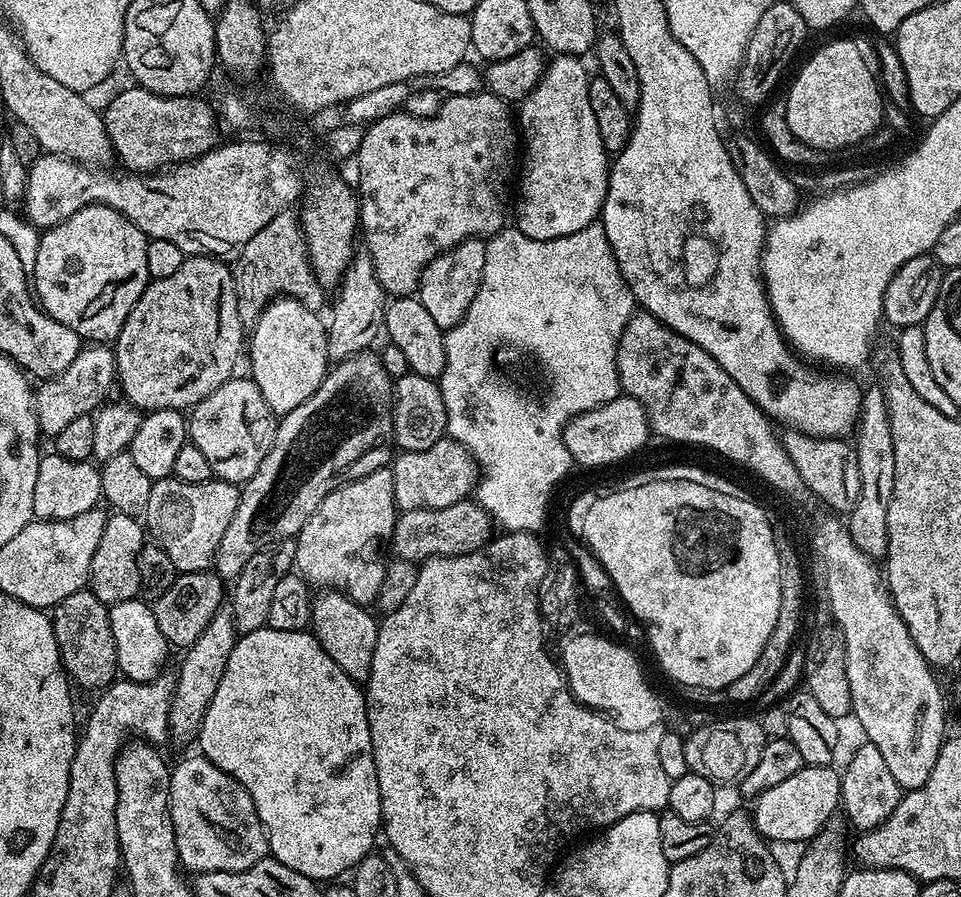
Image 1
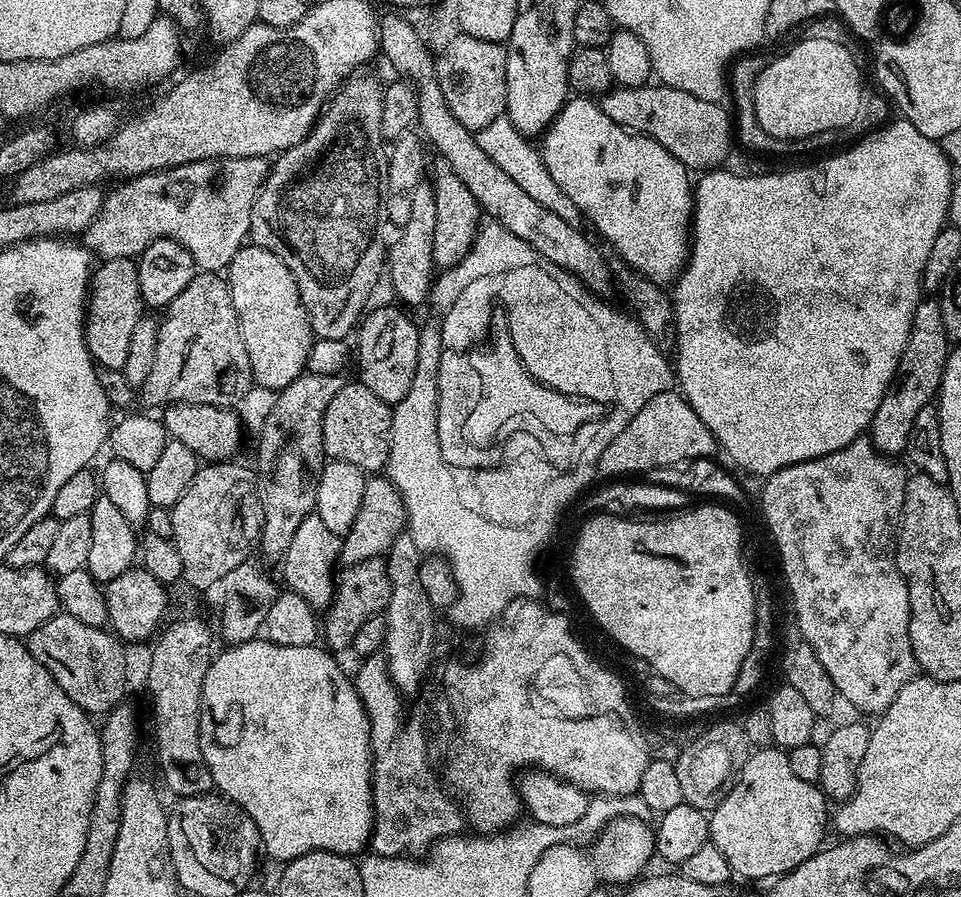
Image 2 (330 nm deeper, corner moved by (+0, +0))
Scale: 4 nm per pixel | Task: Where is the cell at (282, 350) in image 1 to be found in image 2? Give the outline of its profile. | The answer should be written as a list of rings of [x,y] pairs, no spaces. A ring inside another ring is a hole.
[[[249,243],[228,263],[226,279],[238,314],[242,342],[246,342],[246,354],[250,354],[253,381],[278,394],[294,378],[305,375],[314,339],[294,274],[286,270],[278,254],[270,254],[270,250]]]

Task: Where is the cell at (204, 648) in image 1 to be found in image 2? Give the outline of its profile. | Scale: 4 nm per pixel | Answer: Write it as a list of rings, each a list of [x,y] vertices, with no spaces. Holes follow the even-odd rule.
[[[305,374],[294,378],[294,382],[290,382],[290,386],[282,389],[273,399],[276,401],[260,428],[260,449],[256,456],[260,459],[258,487],[264,524],[260,528],[258,548],[264,551],[265,561],[283,561],[298,526],[302,526],[302,518],[316,511],[316,491],[326,463],[322,418],[326,414],[326,406],[330,406],[330,398],[342,390],[344,383],[343,375]]]

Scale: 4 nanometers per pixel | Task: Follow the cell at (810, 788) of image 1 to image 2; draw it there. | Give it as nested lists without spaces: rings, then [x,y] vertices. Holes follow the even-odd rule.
[[[773,746],[749,755],[732,789],[711,809],[708,835],[737,877],[767,881],[793,872],[819,852],[825,843],[824,827],[829,824],[830,804],[824,793],[817,785],[797,778],[787,751]]]

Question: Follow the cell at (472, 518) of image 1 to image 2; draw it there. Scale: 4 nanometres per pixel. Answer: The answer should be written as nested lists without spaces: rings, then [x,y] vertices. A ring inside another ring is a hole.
[[[377,558],[347,565],[339,573],[336,593],[322,616],[322,640],[325,640],[323,643],[336,654],[340,654],[343,648],[351,649],[354,634],[358,634],[358,630],[362,630],[362,625],[370,622],[370,618],[381,615],[385,611],[390,596],[390,578],[387,576],[387,566],[383,559]]]

